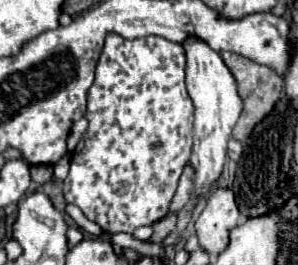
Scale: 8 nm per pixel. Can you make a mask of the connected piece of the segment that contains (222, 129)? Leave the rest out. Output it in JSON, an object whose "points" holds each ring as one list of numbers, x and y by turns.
{"points":[[189,35,183,41,183,49,187,55,187,93,195,107,195,125,193,125,193,155,191,155,191,167,195,169,195,189,193,193,205,195,211,191,211,183,217,181,217,177,223,171,225,153,227,153,227,141,231,137,231,129,237,123,243,101,237,95,237,83,225,61,217,51,213,51,205,41,201,41,195,35]]}

